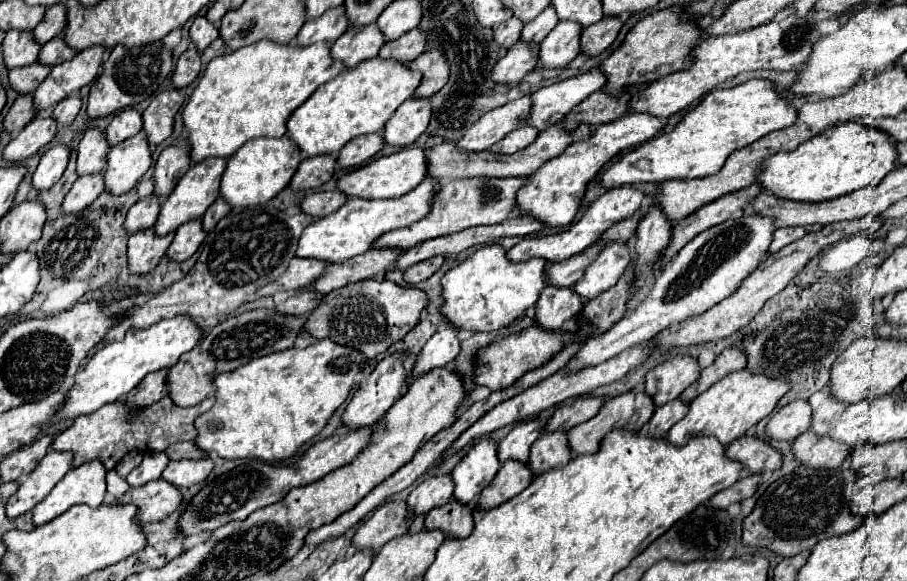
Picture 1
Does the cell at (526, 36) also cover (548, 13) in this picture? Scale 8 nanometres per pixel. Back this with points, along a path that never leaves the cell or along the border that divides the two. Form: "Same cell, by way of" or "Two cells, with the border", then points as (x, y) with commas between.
Same cell, by way of (537, 27)

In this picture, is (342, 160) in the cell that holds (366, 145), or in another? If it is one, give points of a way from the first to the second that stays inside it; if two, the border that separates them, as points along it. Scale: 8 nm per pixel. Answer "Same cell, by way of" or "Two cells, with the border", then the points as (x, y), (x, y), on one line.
Same cell, by way of (354, 161)

